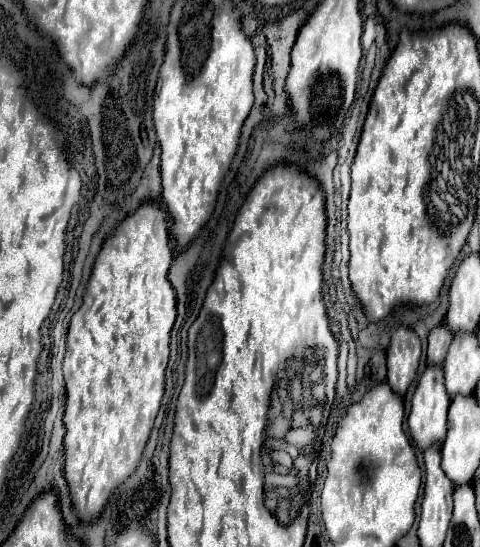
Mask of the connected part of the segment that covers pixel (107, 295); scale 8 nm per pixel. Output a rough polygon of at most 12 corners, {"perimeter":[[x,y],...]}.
{"perimeter":[[167,212],[105,238],[71,318],[65,478],[135,472],[177,316]]}

